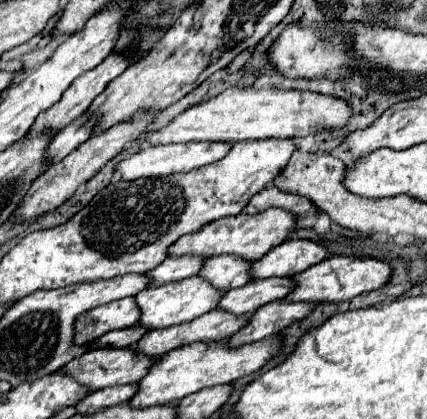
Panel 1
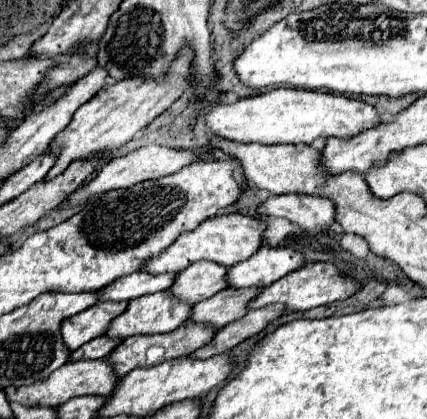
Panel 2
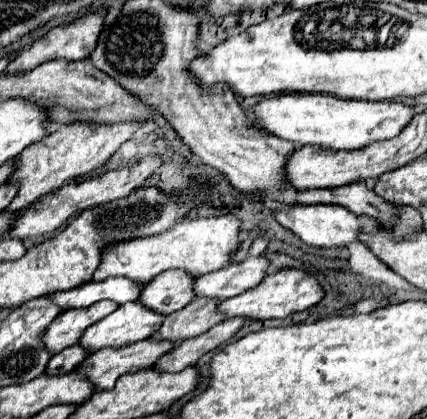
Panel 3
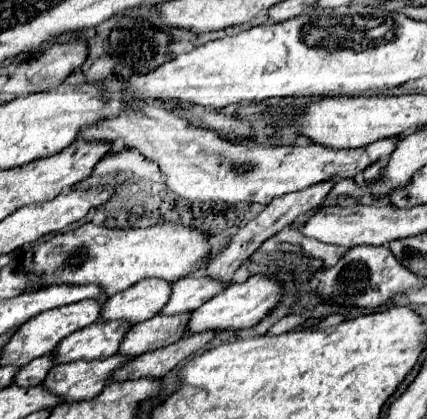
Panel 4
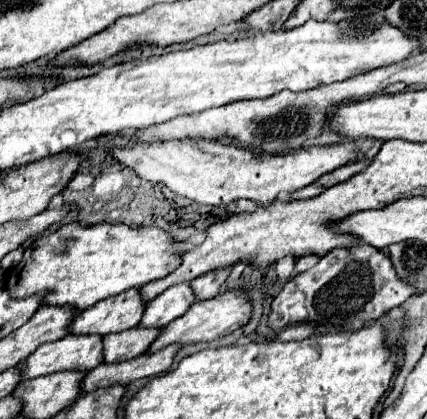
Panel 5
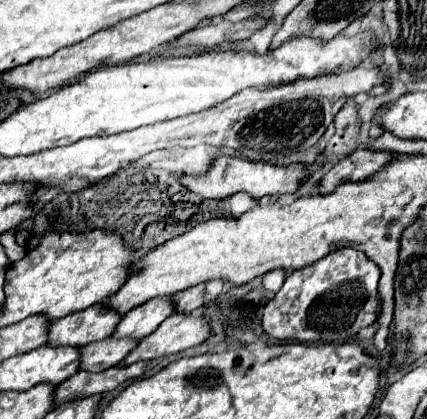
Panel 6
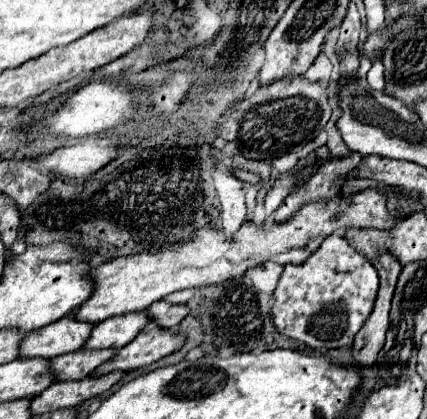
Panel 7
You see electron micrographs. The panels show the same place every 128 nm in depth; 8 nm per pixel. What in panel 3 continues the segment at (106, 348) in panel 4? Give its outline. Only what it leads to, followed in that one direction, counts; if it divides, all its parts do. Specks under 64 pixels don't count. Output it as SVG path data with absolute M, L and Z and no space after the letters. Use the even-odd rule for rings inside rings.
M128 302L108 314L104 320L86 328L78 344L88 352L102 348L122 348L126 344L150 338L160 320L162 316L150 312L142 304Z

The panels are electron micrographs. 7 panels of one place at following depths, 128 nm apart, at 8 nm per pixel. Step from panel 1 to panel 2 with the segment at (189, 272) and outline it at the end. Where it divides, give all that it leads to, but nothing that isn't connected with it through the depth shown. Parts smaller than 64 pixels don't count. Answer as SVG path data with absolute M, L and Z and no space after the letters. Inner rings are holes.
M134 272L128 276L122 276L120 280L114 280L112 284L100 288L96 292L98 300L134 300L146 294L154 294L154 292L162 292L166 288L172 286L176 274L144 274L144 272Z

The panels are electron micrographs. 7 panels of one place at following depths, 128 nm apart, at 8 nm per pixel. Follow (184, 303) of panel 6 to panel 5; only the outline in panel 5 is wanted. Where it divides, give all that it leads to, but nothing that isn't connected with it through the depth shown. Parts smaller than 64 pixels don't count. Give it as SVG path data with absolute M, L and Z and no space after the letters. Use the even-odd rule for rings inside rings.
M218 270L218 272L212 272L212 274L204 274L196 280L190 282L190 288L196 296L196 300L208 300L208 298L214 298L220 294L220 288L226 280L226 276L230 274L230 270Z

